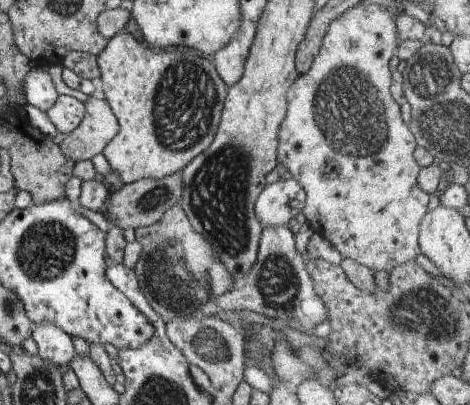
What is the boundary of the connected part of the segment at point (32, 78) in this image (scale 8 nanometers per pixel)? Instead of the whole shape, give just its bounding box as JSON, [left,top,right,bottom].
[23,65,59,112]

